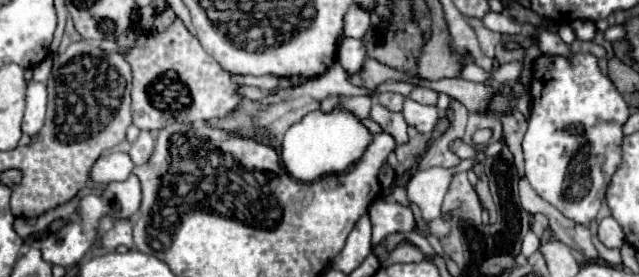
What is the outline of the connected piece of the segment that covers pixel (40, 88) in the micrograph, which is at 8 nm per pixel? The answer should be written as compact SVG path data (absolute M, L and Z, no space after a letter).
M28 83L28 93L26 93L26 113L22 121L22 131L34 137L42 125L44 125L44 115L46 115L46 83Z

